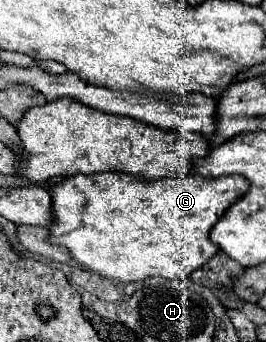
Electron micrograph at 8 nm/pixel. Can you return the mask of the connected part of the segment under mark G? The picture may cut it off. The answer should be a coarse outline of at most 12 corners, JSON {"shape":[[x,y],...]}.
{"shape":[[73,175],[47,241],[103,279],[183,279],[239,175]]}

